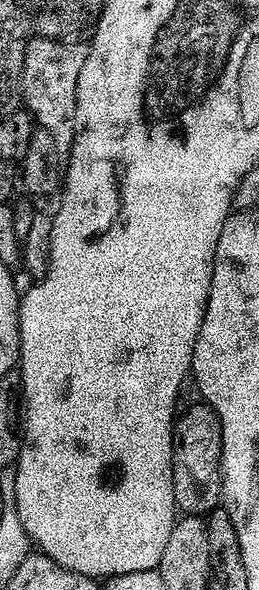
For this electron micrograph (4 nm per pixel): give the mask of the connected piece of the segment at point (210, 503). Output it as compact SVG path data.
M198 402L175 422L173 494L175 506L188 516L206 517L220 507L223 495L223 435L219 416L206 402Z

